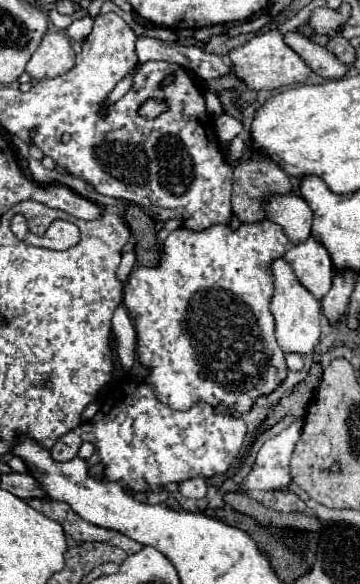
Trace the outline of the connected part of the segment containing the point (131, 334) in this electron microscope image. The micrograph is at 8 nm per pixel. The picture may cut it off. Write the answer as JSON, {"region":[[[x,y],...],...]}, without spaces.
{"region":[[[118,305],[112,317],[112,331],[118,345],[118,357],[122,367],[128,371],[134,363],[134,351],[136,351],[136,331],[132,325],[132,319],[124,305]]]}

